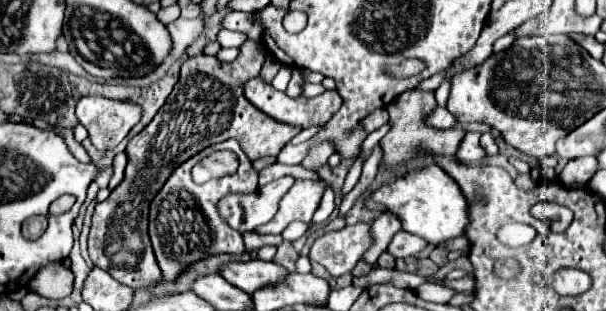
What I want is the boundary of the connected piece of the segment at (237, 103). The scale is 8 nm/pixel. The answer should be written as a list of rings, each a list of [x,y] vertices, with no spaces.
[[[246,40],[234,62],[220,62],[208,54],[188,58],[182,64],[180,80],[154,120],[128,142],[126,176],[110,198],[96,206],[88,236],[92,262],[110,272],[112,278],[118,278],[118,282],[134,290],[152,290],[162,280],[148,238],[148,204],[176,166],[206,146],[228,138],[236,138],[250,160],[262,156],[276,158],[282,146],[298,134],[296,128],[268,118],[244,98],[246,80],[256,78],[264,64],[264,54],[256,46],[256,40]]]

